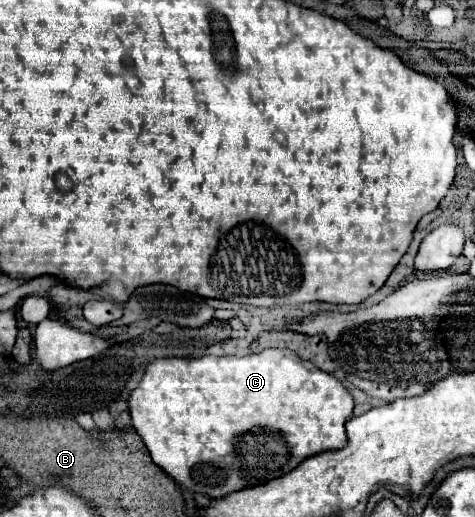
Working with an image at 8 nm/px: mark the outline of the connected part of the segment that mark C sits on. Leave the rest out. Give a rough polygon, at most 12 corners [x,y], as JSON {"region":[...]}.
{"region":[[290,348],[154,358],[152,460],[210,498],[346,446],[352,394]]}

